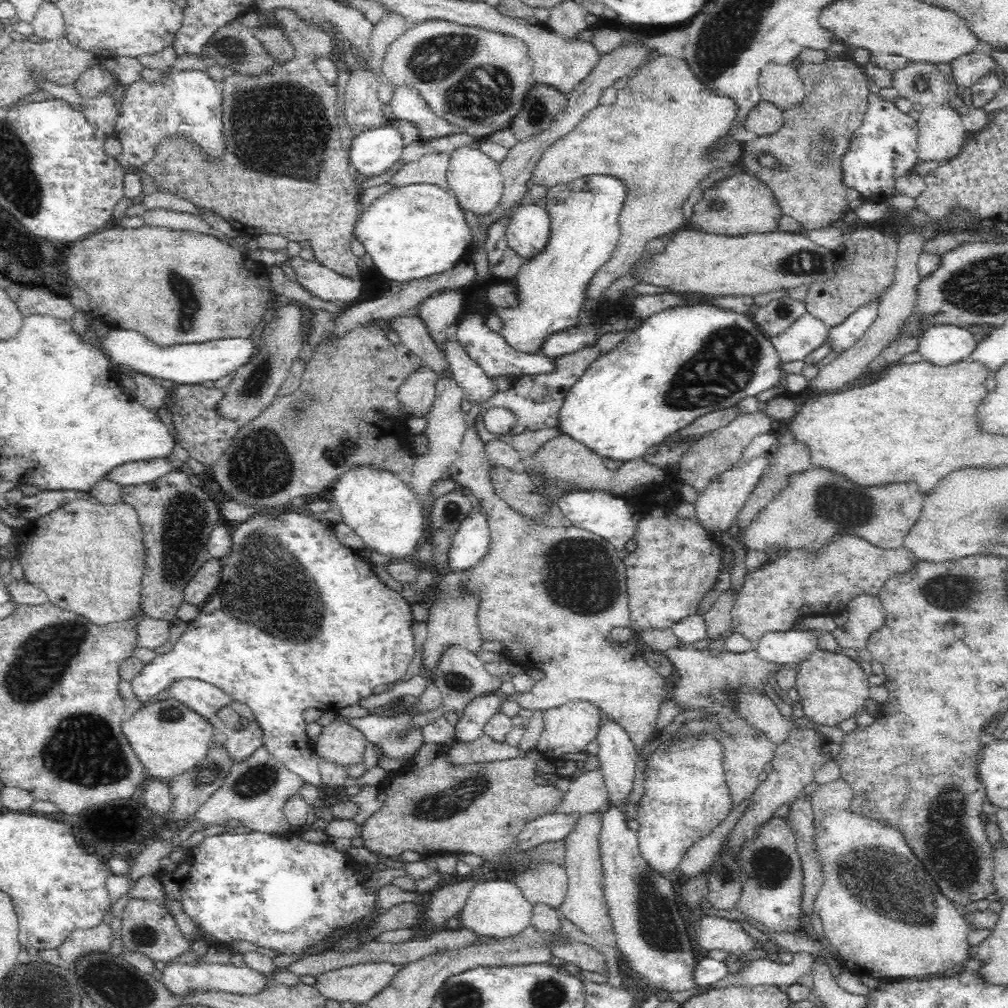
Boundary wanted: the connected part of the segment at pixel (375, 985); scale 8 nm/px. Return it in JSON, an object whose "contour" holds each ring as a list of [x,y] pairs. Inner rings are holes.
{"contour":[[[372,960],[332,968],[317,975],[318,989],[324,997],[336,1001],[364,1002],[384,989],[398,969],[399,962]]]}

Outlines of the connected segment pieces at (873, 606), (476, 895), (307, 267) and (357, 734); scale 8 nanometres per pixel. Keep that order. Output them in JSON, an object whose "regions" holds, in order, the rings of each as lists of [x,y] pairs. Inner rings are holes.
{"regions":[[[[860,592],[848,605],[849,618],[843,627],[834,621],[832,634],[840,645],[858,649],[864,647],[872,630],[884,620],[882,601],[879,595]]],[[[499,878],[479,882],[472,890],[458,919],[461,921],[461,927],[472,931],[475,935],[508,936],[521,932],[521,929],[529,924],[532,914],[533,903],[524,896],[512,878]]],[[[288,254],[284,263],[294,270],[297,282],[318,298],[339,300],[349,305],[360,298],[361,281],[344,276],[316,259],[308,261],[299,254]]],[[[340,715],[329,725],[321,727],[314,750],[319,758],[348,766],[363,759],[366,742],[366,735]]]]}

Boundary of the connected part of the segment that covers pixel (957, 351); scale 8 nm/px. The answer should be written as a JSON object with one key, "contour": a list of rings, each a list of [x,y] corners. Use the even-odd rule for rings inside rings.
{"contour":[[[937,321],[923,329],[917,351],[936,365],[946,365],[954,360],[970,359],[974,348],[976,340],[967,325]]]}

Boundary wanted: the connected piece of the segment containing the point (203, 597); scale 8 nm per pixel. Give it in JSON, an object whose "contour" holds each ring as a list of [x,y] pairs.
{"contour":[[[211,556],[206,562],[202,562],[202,566],[200,566],[200,568],[194,572],[194,576],[186,582],[186,586],[184,586],[184,590],[182,590],[184,600],[200,608],[220,583],[220,561]]]}

